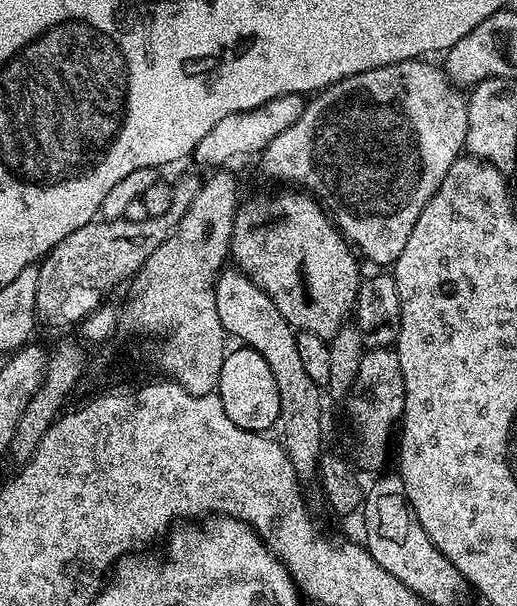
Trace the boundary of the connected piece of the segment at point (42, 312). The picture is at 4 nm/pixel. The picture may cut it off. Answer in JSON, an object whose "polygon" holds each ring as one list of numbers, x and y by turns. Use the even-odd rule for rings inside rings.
{"polygon":[[185,176,181,181,176,181,173,193,175,202,166,216,148,216,143,222,131,222,127,219,110,220,108,222,94,222,87,226,79,226,75,234,67,234,59,246,49,251,48,256,40,263,39,291,35,298,37,318,42,325,50,324,53,328,69,328,72,324,80,325,95,309,102,307,105,300,125,279,136,277,141,267,163,246,163,242,173,231,173,227,181,221,181,216,191,206,195,194,201,189,202,181,193,176]]}

